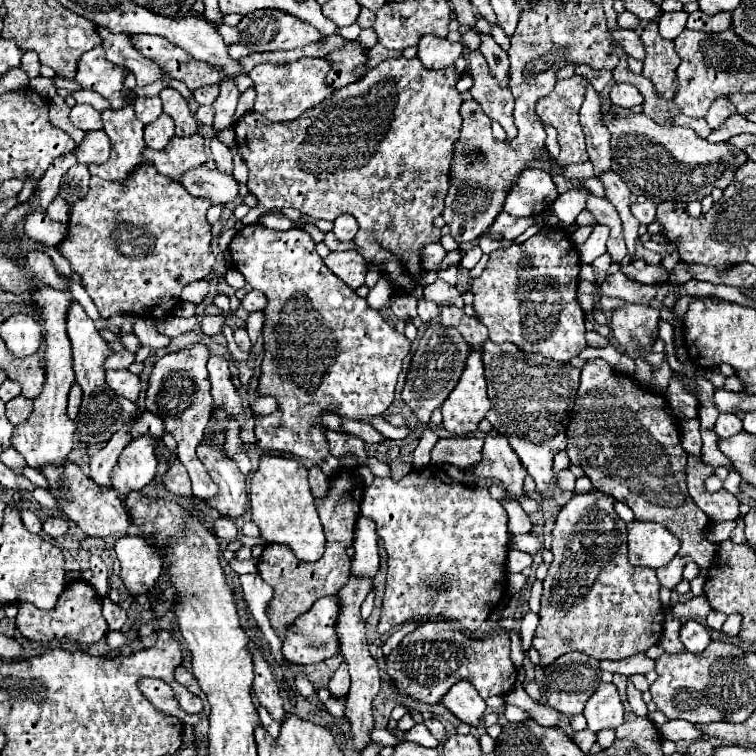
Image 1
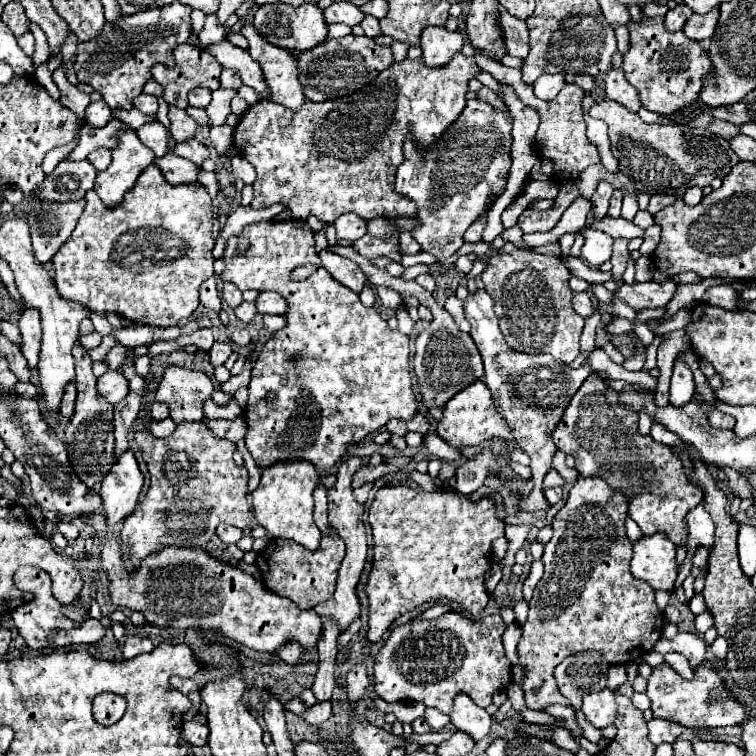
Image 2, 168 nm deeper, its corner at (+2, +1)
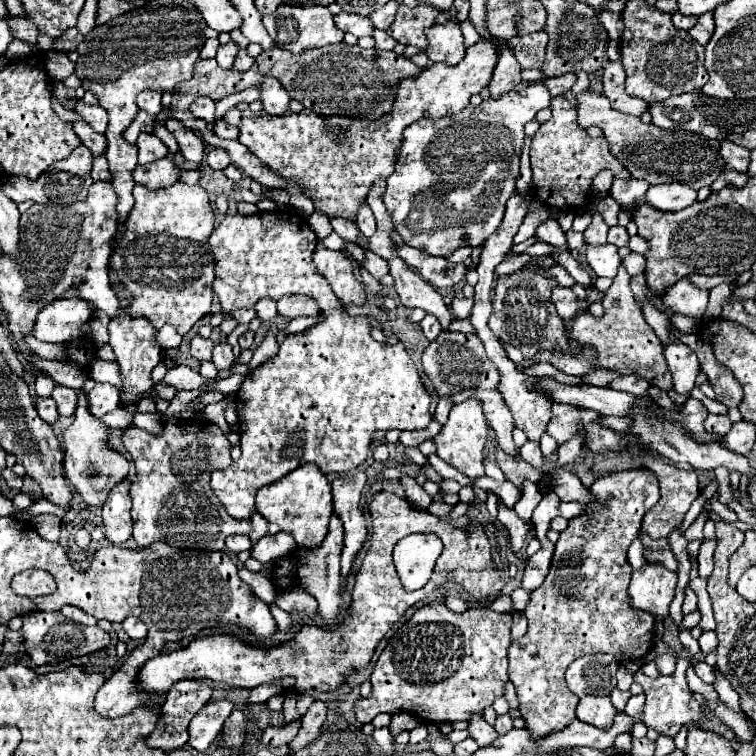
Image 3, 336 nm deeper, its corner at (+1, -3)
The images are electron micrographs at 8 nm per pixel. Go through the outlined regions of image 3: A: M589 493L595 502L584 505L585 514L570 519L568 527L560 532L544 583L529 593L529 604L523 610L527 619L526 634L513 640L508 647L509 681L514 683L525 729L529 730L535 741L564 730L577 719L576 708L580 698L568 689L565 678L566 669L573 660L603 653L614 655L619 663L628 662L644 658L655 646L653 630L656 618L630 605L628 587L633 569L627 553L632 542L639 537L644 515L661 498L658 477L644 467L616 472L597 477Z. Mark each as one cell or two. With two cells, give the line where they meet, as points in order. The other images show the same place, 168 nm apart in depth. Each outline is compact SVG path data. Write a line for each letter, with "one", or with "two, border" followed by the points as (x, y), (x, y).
A: one

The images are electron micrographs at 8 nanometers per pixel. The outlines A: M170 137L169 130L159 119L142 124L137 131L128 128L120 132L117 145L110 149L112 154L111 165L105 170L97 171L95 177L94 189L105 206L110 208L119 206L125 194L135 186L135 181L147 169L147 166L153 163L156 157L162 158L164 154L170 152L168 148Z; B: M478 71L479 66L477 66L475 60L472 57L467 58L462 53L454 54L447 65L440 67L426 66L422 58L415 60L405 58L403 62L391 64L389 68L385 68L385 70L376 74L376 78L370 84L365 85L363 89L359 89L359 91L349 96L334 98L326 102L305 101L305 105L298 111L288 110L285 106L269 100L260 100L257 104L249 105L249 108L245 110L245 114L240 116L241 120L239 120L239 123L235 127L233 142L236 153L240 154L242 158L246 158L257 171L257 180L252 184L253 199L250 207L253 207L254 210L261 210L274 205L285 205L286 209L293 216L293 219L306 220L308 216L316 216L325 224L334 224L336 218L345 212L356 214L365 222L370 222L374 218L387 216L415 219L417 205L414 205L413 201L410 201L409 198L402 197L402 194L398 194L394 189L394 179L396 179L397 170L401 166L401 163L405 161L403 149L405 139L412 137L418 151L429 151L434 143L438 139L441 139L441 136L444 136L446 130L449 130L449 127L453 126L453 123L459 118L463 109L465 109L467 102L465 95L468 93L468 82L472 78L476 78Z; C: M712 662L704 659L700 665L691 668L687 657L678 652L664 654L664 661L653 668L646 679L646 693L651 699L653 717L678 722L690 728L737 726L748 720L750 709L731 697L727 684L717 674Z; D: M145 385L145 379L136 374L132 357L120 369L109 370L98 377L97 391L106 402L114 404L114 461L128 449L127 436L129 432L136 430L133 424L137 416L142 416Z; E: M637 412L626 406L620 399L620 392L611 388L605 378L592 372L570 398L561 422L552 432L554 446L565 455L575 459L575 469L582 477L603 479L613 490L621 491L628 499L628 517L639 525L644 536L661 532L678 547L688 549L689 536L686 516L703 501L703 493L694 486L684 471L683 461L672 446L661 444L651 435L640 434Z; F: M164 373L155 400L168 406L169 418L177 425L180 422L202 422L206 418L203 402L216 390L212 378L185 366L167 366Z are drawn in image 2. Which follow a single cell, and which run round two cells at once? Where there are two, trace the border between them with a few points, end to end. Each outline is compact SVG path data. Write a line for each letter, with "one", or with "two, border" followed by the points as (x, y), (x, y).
A: two, border (136, 131), (138, 139), (156, 156)
B: one
C: two, border (664, 661), (687, 679), (692, 677), (692, 669)
D: two, border (120, 369), (128, 384), (128, 392), (123, 399), (114, 404)
E: one
F: one

